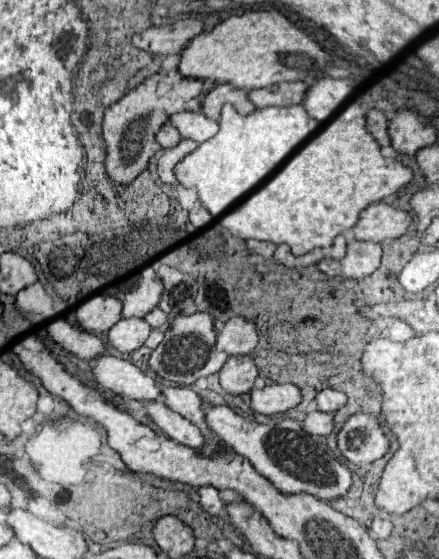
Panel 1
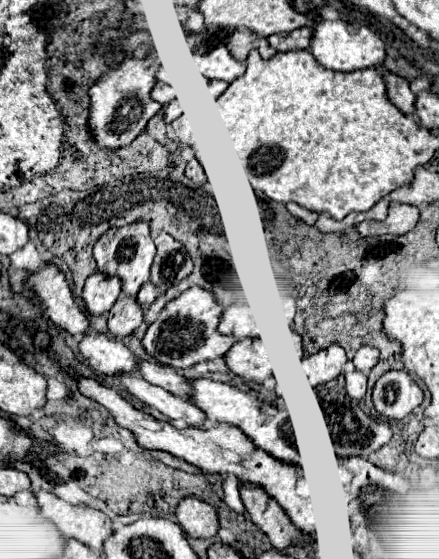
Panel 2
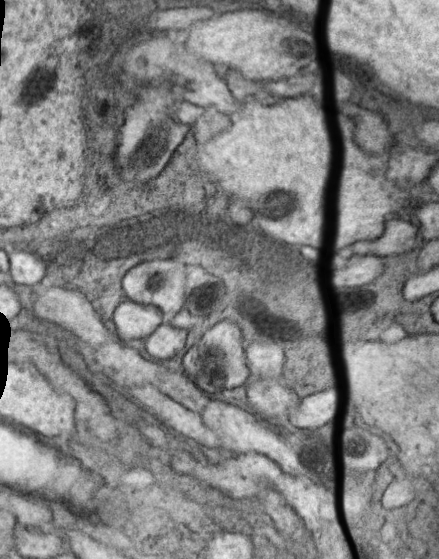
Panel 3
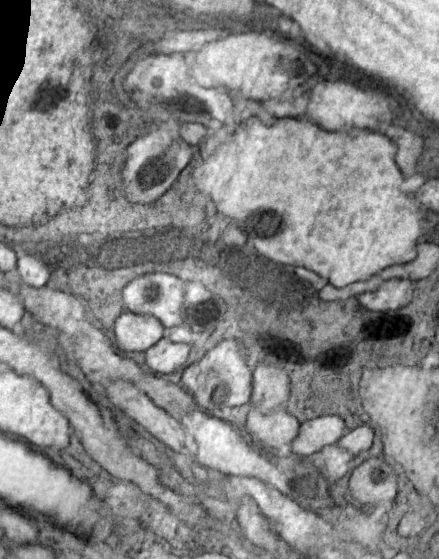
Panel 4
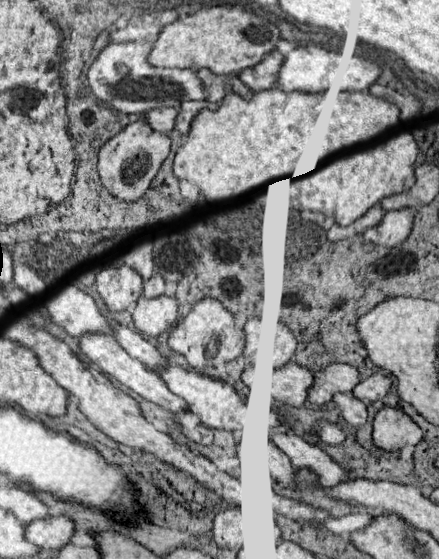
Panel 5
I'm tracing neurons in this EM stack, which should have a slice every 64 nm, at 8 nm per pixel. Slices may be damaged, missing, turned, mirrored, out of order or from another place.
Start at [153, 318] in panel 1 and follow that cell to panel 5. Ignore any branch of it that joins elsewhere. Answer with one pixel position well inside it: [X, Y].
[155, 286]

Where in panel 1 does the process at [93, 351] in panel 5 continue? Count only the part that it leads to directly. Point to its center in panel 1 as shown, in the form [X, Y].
[175, 425]

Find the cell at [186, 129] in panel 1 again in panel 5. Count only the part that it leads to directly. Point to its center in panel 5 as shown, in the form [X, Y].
[122, 74]

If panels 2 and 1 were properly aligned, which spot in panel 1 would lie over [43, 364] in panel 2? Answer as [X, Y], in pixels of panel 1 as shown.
[33, 377]

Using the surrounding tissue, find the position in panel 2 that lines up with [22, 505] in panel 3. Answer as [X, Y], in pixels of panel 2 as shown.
[0, 479]

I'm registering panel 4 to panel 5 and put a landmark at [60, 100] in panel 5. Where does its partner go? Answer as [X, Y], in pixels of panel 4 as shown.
[82, 100]

